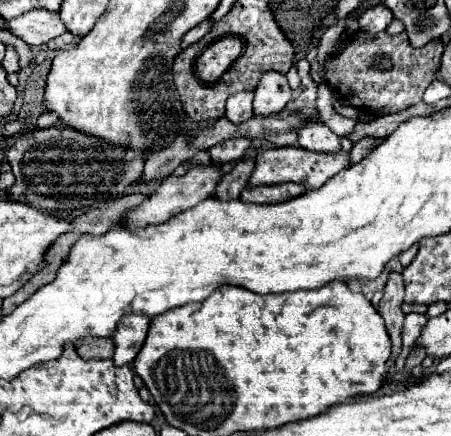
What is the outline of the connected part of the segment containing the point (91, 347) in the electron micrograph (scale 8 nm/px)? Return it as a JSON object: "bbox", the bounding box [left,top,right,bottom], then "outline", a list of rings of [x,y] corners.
{"bbox":[80,340,114,358],"outline":[[[88,340],[88,344],[80,344],[82,358],[110,358],[114,354],[112,340]]]}

